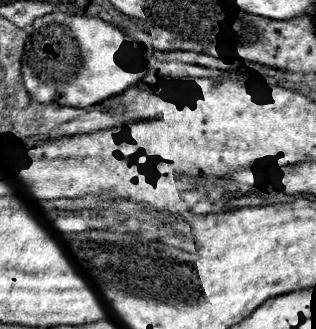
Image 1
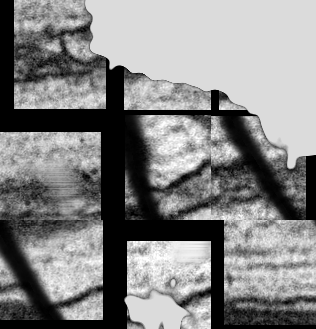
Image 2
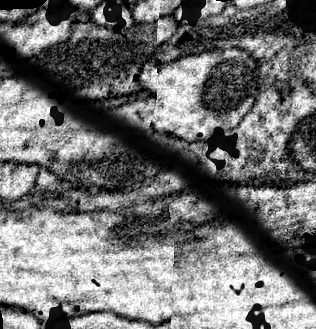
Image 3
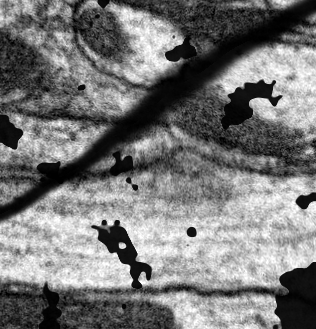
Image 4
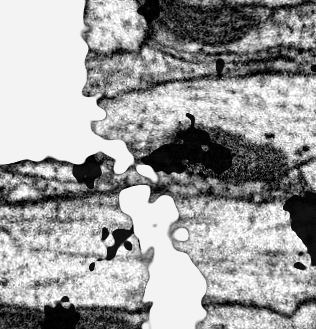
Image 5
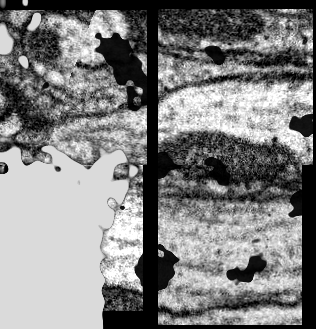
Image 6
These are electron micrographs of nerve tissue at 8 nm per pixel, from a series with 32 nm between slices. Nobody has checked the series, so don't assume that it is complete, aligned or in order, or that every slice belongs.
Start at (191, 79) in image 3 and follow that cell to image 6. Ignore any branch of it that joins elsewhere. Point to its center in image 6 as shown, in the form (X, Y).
(66, 53)

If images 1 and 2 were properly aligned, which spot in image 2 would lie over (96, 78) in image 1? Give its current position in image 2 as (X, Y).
(167, 162)

